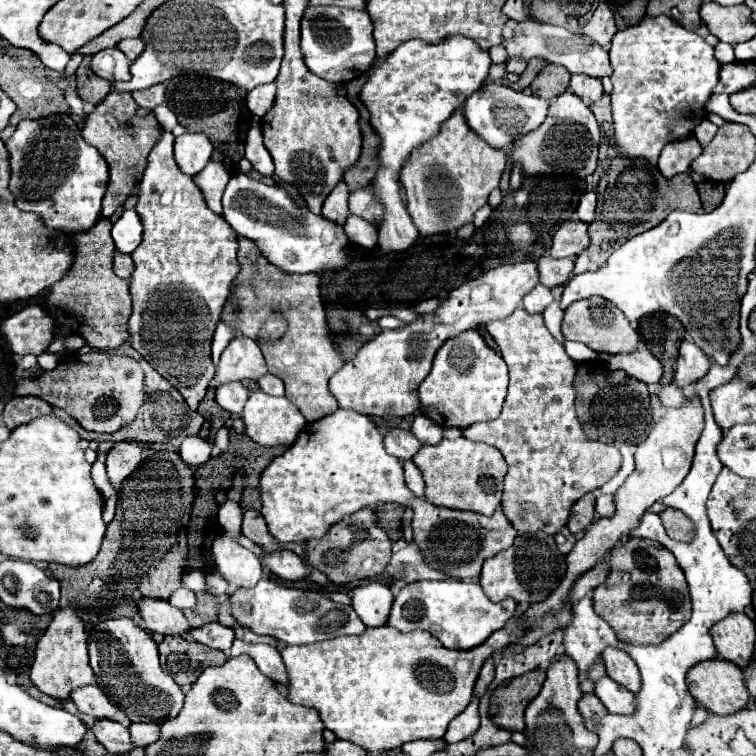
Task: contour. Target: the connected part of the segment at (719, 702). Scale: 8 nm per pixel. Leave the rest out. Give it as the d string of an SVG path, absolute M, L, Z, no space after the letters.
M725 659L695 665L689 671L687 685L695 701L717 715L733 715L745 709L749 701L743 671Z

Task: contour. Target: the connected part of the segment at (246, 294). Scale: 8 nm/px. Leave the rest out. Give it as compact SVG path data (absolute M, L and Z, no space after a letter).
M239 237L237 259L241 271L231 285L231 293L237 297L239 311L235 317L233 309L225 307L221 319L229 323L233 321L239 333L253 339L257 337L257 329L261 329L261 321L265 321L265 317L273 309L281 309L281 313L285 313L285 319L289 321L289 333L285 333L285 337L277 341L277 345L265 345L263 357L267 361L269 373L285 383L285 397L297 405L297 409L303 413L307 423L319 421L321 417L335 413L339 405L329 391L329 379L345 365L345 359L335 349L329 337L325 309L319 295L319 275L311 273L311 275L289 277L287 273L273 269L273 265L269 265L269 261L265 261L265 257L257 253L257 247L243 237Z

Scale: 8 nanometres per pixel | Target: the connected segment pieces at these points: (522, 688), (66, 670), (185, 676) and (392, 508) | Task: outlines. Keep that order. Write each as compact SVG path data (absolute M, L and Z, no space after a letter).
M533 669L507 683L501 683L491 695L491 719L509 731L525 729L525 707L539 695L545 671Z
M65 607L55 611L55 617L49 629L45 631L45 635L37 645L35 661L31 667L31 681L41 693L61 701L69 699L75 689L93 683L93 671L89 665L89 653L87 653L87 635L85 635L83 623L77 621L75 607Z
M165 637L159 643L161 667L179 685L193 685L207 667L217 667L227 661L223 651L211 649L183 637Z
M383 505L381 511L377 511L377 525L385 529L391 541L397 541L403 537L403 527L401 527L403 511L405 507L401 505Z

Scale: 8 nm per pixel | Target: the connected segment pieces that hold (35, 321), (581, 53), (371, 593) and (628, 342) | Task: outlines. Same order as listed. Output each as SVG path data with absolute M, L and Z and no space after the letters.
M29 305L8 317L1 327L8 349L18 355L41 355L53 341L55 321L41 305Z
M531 17L519 25L521 25L523 33L515 31L515 35L511 39L502 41L508 60L513 57L543 57L549 63L559 63L559 65L567 67L569 73L583 73L583 75L597 77L597 79L609 77L613 73L613 67L609 63L609 53L601 45L597 45L591 37L585 37L581 33L571 33L563 27L537 23Z
M367 583L363 587L355 587L351 595L353 595L353 609L367 627L387 625L389 611L393 605L393 593L387 585Z
M591 297L591 299L583 299L583 301L573 303L565 311L561 331L563 331L567 341L585 343L589 349L593 349L597 353L629 355L629 353L635 353L639 343L641 343L641 337L633 331L633 327L625 319L625 315L613 303L609 303L601 297Z

